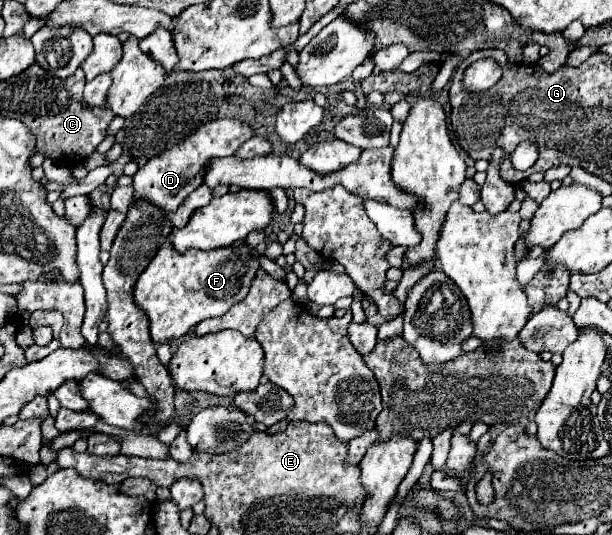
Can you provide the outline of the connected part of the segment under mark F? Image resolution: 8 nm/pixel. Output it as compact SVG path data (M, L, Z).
M246 242L210 252L188 250L184 254L178 254L172 244L164 244L140 274L134 288L134 300L150 318L152 340L162 344L188 334L202 320L222 316L234 304L242 302L260 268L260 260Z

